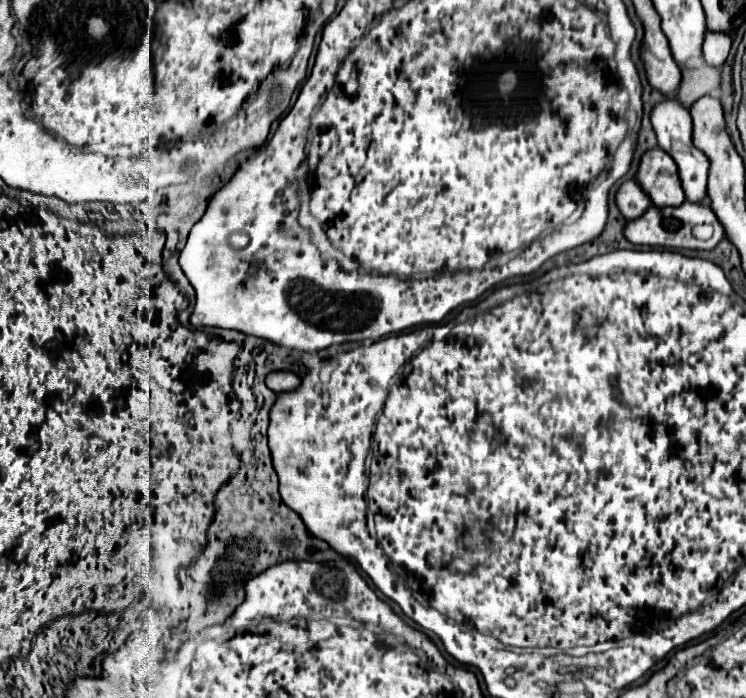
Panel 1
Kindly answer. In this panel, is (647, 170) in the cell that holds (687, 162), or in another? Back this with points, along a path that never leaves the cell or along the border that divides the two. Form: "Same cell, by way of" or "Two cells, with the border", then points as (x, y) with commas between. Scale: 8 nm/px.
Two cells, with the border (657, 148), (667, 151), (676, 162), (680, 181), (682, 182), (682, 189), (684, 189), (686, 194), (686, 200)

